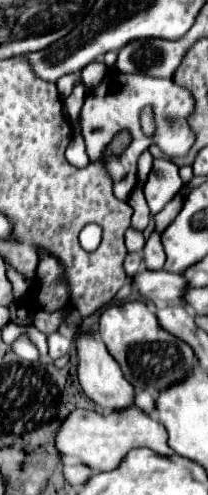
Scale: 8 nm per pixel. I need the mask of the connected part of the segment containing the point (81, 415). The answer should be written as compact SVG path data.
M137 407L123 409L121 413L75 409L67 415L63 427L59 427L59 433L55 435L55 447L61 455L79 457L95 473L115 469L133 447L147 447L159 455L173 455L173 449L167 445L167 431L163 429L163 425Z

